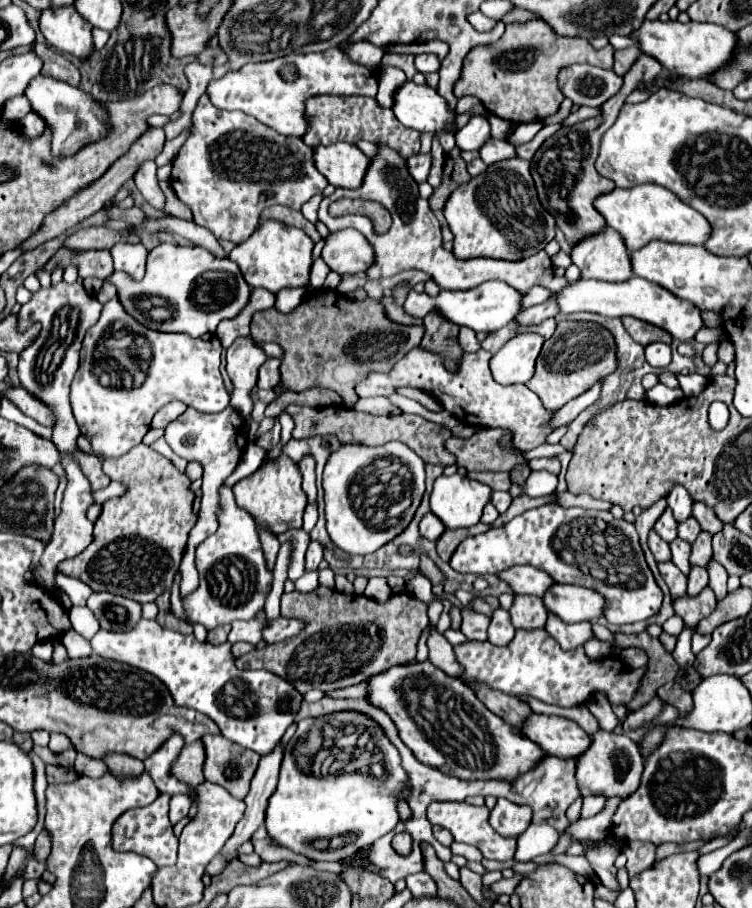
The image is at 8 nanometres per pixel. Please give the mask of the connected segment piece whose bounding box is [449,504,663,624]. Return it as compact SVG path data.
M557 504L539 506L515 516L501 528L491 528L483 534L463 540L453 552L449 566L463 574L499 574L517 564L531 564L539 570L545 570L559 584L577 584L593 588L607 598L605 618L609 624L629 624L641 622L655 616L663 602L663 592L653 580L653 574L645 562L643 550L639 546L639 536L633 524L613 518L609 512L583 510L583 508L561 508Z

